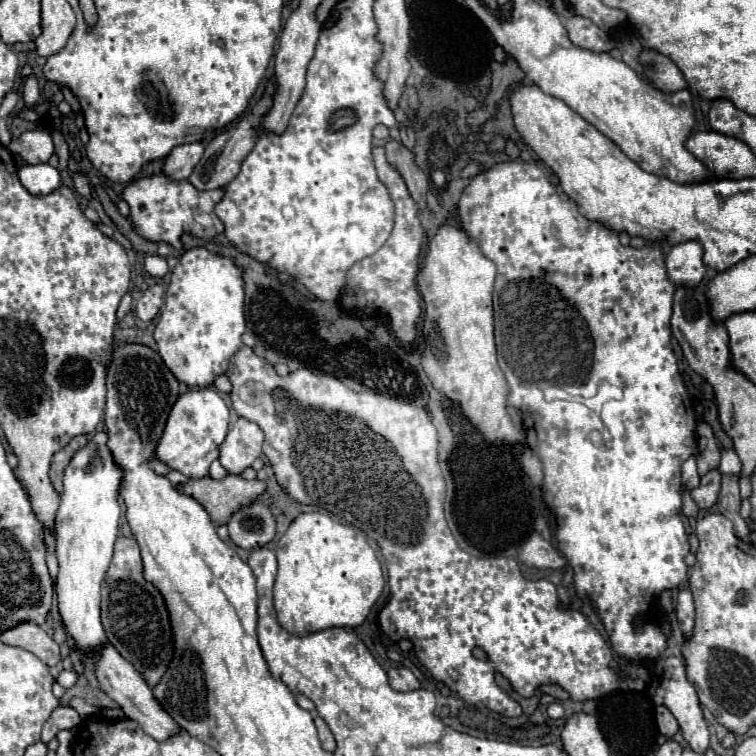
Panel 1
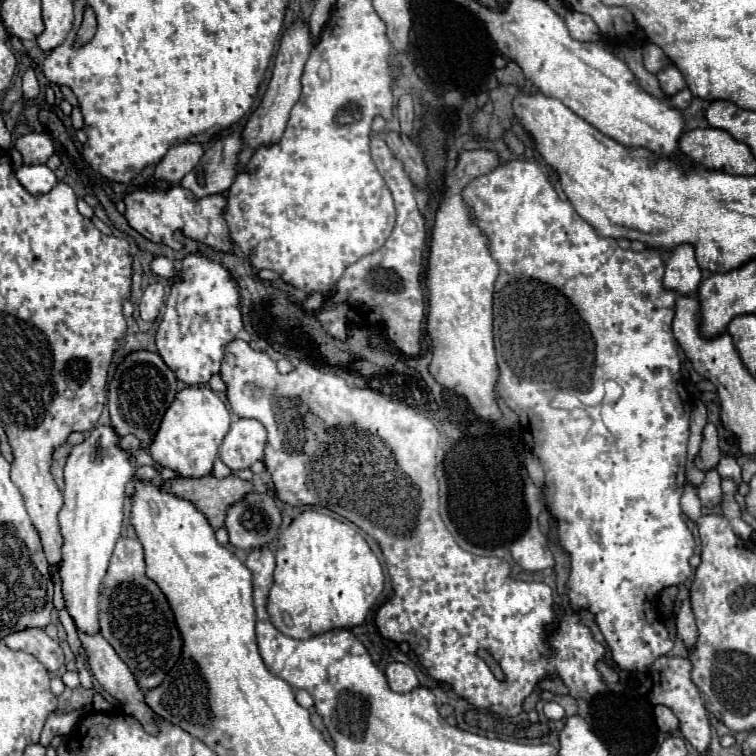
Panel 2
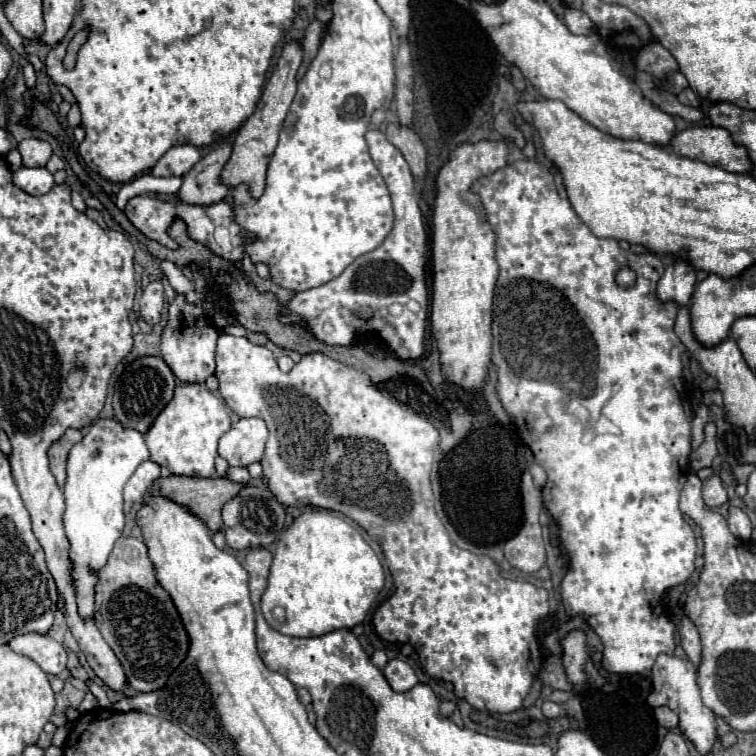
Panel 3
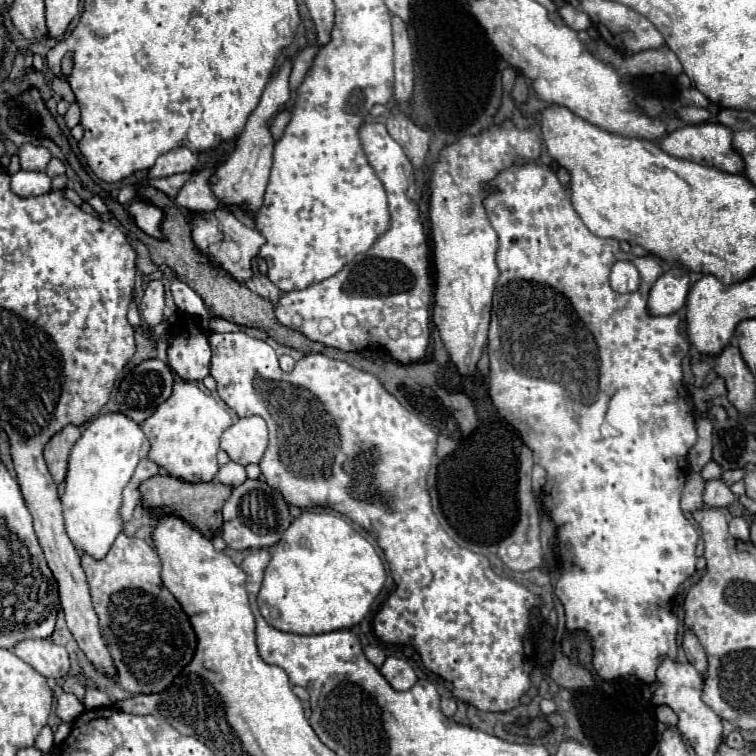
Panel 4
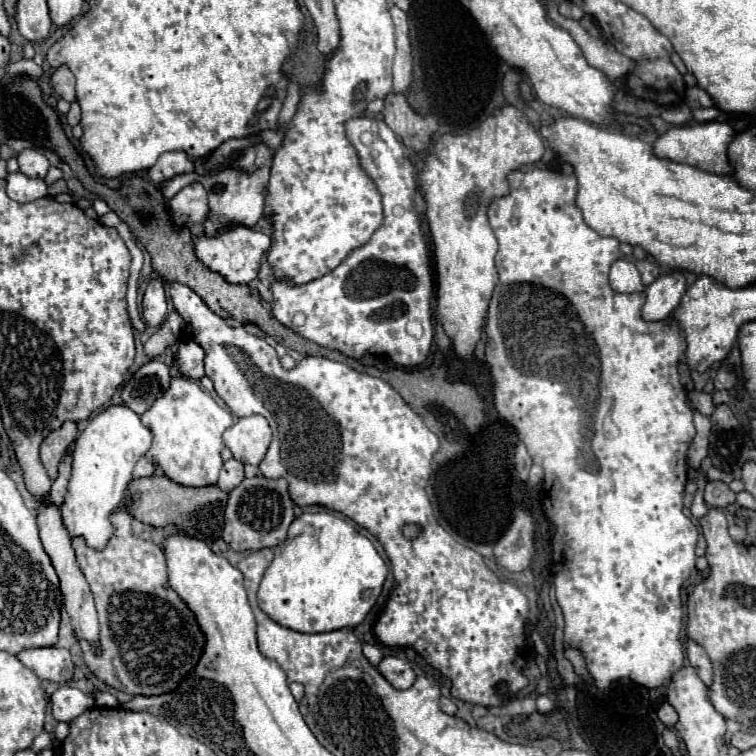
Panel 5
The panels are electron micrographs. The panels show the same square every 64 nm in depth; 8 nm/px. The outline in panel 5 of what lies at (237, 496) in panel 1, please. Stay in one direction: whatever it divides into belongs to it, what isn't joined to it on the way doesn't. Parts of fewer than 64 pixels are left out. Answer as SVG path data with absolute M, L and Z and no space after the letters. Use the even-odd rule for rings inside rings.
M150 476L132 480L128 484L128 492L132 494L132 506L130 512L134 518L142 520L150 526L176 526L180 532L186 532L190 536L202 538L206 542L214 542L222 530L222 506L228 500L228 494L222 492L218 486L202 486L202 488L190 488L172 482L166 476Z

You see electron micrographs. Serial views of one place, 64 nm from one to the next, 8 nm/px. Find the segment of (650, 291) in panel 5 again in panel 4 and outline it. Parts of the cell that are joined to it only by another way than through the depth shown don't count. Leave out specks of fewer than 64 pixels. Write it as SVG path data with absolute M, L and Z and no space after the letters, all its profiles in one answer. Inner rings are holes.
M674 266L664 272L650 290L648 310L650 314L672 314L680 312L686 306L686 298L690 292L690 274L682 266Z

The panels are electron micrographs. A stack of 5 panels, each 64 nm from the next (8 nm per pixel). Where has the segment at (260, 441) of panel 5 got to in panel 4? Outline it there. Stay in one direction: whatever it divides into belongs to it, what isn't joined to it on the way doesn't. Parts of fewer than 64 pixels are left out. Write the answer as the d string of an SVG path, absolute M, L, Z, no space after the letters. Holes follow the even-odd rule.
M260 416L240 418L220 438L220 448L230 456L232 462L242 466L258 464L268 444L266 422Z

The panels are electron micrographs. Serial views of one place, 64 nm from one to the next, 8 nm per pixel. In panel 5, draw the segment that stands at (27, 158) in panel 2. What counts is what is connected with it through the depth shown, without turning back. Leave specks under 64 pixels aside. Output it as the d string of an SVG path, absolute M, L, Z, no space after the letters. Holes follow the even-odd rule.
M24 148L18 154L18 164L20 164L20 172L22 174L26 174L26 176L40 176L40 178L44 178L48 168L50 168L48 158L36 148Z

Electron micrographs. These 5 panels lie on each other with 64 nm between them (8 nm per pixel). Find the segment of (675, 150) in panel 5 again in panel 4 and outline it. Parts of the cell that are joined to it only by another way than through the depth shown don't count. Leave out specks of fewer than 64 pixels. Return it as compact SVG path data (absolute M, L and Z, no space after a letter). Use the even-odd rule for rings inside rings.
M704 122L704 124L692 124L678 128L670 132L666 138L662 138L662 150L666 150L670 156L692 160L692 162L702 162L708 166L716 166L728 174L742 174L744 172L744 160L740 152L732 148L732 132L730 128L716 124L716 122Z

